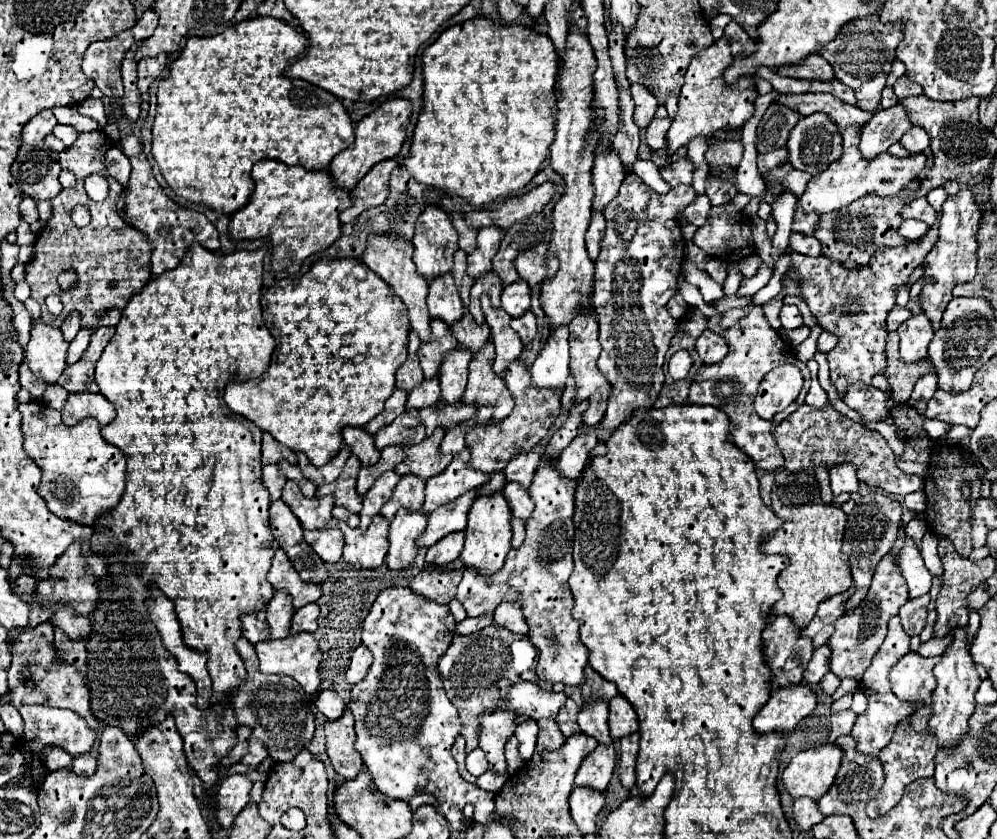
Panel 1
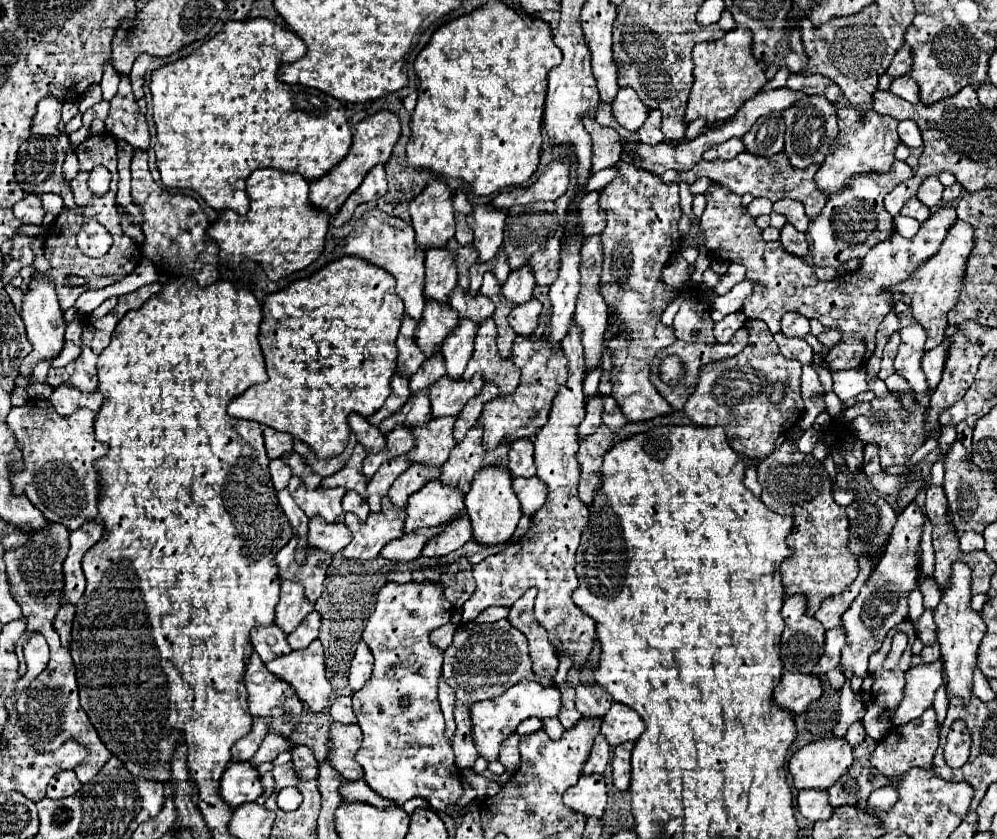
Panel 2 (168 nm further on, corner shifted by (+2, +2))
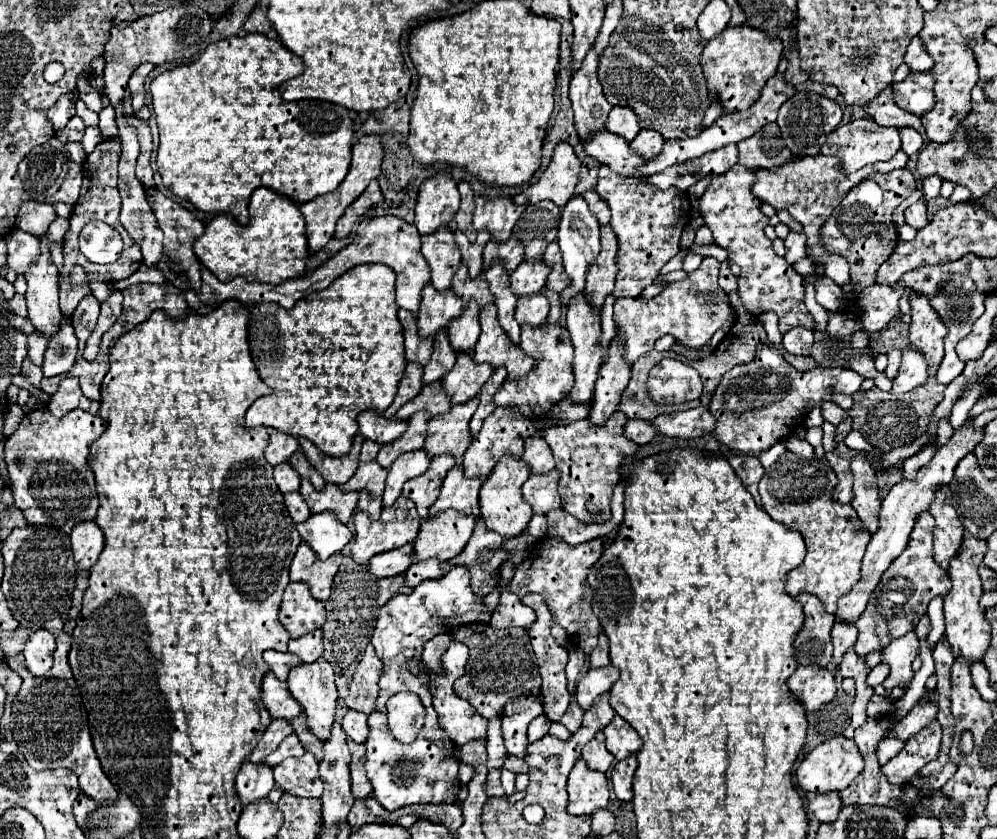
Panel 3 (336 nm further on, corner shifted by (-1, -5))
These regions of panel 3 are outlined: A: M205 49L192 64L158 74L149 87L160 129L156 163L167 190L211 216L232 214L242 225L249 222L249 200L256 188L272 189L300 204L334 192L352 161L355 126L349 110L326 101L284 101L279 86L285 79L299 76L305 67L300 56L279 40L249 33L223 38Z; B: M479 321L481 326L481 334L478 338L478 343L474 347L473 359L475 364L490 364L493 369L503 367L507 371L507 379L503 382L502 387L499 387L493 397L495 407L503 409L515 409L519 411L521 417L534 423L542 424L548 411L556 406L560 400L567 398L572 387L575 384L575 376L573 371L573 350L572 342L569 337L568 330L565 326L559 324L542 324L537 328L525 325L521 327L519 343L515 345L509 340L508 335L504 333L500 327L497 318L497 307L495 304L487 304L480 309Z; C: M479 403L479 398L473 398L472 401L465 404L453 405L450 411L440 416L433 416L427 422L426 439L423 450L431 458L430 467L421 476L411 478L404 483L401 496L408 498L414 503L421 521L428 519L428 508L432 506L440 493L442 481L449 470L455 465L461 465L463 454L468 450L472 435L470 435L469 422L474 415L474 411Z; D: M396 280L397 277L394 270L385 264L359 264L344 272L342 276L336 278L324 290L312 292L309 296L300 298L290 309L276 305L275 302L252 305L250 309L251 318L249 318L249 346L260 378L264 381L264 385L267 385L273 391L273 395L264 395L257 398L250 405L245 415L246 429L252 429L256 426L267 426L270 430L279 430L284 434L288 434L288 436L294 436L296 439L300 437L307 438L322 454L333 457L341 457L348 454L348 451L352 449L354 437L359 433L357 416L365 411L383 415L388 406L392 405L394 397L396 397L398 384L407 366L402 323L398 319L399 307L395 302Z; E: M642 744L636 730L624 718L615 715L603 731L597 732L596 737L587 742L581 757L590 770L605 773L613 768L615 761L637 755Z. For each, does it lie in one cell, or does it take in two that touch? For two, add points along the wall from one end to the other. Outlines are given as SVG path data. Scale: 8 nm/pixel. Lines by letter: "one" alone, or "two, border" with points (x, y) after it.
A: one
B: two, border (516, 345), (533, 359), (533, 365), (522, 377), (512, 380), (507, 379)
C: two, border (431, 459), (436, 455), (446, 453), (453, 457), (455, 464)
D: one
E: two, border (603, 731), (605, 747), (615, 760)

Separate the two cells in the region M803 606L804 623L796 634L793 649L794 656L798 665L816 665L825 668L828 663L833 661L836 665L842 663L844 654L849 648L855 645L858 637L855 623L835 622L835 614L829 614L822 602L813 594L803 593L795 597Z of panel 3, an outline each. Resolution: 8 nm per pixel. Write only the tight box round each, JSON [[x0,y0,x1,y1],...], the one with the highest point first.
[[793,593,835,668],[831,623,858,665]]

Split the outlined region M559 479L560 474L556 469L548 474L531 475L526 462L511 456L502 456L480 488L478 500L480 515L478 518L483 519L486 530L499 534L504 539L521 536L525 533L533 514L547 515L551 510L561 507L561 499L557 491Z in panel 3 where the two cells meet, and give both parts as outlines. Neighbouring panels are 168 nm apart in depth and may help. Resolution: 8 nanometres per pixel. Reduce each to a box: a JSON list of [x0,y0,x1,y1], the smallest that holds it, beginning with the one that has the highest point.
[[479,456,532,539],[521,469,561,515]]

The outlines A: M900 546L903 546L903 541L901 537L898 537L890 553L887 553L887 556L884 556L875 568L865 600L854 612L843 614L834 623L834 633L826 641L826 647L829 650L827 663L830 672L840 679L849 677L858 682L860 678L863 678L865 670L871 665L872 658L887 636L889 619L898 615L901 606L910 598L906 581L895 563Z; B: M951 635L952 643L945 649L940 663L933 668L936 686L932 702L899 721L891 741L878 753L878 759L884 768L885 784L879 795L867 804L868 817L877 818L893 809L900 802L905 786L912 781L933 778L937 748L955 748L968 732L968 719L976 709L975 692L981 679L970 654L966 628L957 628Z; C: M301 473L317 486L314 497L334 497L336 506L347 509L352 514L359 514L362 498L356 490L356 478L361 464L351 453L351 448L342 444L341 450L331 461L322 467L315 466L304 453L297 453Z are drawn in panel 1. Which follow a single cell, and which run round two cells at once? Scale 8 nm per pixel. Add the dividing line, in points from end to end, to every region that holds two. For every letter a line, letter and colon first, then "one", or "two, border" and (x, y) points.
A: one
B: two, border (929, 706), (926, 730), (936, 742), (937, 747)
C: two, border (351, 455), (336, 478), (331, 482), (318, 486)

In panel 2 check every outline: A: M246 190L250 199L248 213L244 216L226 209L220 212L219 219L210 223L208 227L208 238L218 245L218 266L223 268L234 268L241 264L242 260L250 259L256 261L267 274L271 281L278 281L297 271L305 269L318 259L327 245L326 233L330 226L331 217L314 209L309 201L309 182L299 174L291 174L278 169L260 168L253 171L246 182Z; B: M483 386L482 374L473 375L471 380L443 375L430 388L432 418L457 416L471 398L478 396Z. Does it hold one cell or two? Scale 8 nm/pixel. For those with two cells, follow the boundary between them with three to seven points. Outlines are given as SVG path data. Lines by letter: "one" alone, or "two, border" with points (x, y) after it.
A: one
B: one

